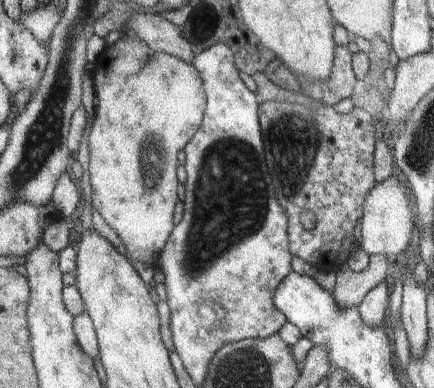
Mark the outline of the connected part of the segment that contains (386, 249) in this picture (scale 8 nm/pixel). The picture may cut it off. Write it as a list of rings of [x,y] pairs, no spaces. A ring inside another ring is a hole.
[[[392,174],[386,180],[376,181],[365,196],[360,239],[356,241],[356,245],[362,247],[370,256],[386,255],[395,262],[397,254],[402,254],[406,248],[410,248],[415,211],[413,202],[406,194],[407,189],[403,182]]]

